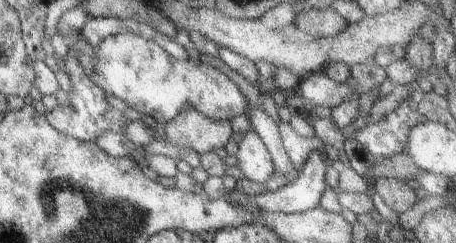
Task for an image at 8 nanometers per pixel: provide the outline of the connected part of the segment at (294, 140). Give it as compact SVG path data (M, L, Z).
M279 121L277 125L285 158L293 170L300 172L303 163L307 160L308 154L315 147L319 146L321 142L316 136L307 138L300 137L291 129L289 124Z

